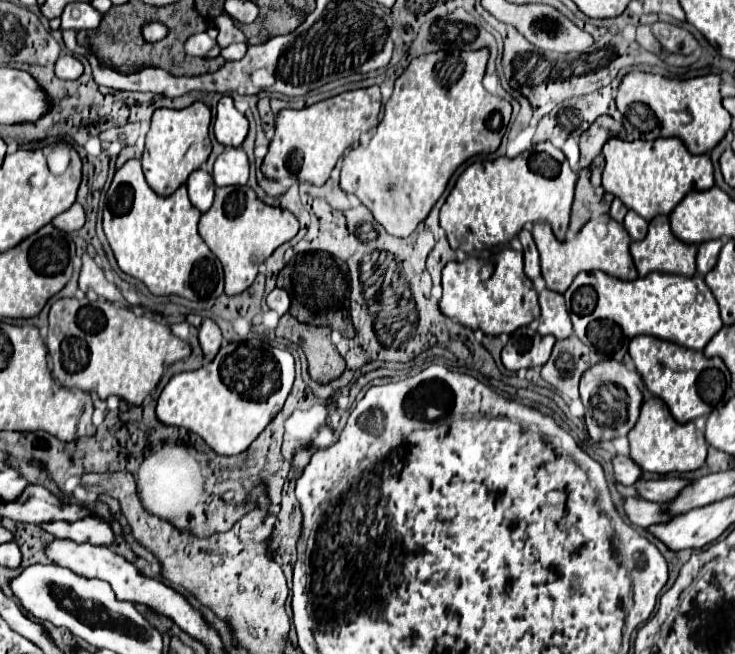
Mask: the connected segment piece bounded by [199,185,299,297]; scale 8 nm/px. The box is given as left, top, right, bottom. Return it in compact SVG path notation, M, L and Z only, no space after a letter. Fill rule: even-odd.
M247 185L215 189L215 201L199 219L199 235L217 255L225 273L225 295L243 293L257 277L259 265L285 241L299 231L299 221L293 213L261 203L255 191Z

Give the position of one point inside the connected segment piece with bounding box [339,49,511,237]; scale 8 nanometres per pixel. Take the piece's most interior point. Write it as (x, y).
(439, 115)

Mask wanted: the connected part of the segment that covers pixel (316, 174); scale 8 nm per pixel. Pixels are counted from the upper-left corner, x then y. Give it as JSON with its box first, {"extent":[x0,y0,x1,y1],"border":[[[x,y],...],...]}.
{"extent":[261,85,381,185],"border":[[[373,85],[367,89],[341,93],[305,109],[279,111],[273,141],[269,143],[269,151],[261,163],[263,175],[267,179],[297,177],[299,181],[323,185],[329,179],[329,173],[335,167],[337,159],[345,153],[345,149],[357,143],[361,133],[369,131],[379,123],[381,108],[379,87]]]}

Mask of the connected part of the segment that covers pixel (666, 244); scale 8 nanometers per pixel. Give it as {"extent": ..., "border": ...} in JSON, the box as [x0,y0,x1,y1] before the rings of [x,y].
{"extent":[631,215,697,277],"border":[[[659,215],[653,217],[649,221],[649,231],[647,237],[641,241],[633,241],[631,247],[631,257],[635,261],[635,267],[639,271],[639,277],[645,277],[651,271],[663,271],[663,273],[675,273],[675,275],[695,275],[697,267],[695,267],[695,257],[697,257],[697,245],[693,243],[683,243],[679,241],[669,227],[669,217],[667,215]]]}

